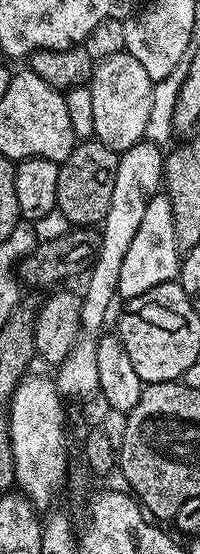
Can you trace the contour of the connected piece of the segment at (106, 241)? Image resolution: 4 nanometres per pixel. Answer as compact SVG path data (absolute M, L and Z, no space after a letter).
M147 140L134 144L120 154L118 180L114 180L114 192L110 196L110 212L106 212L102 229L99 231L100 251L95 264L87 271L88 283L85 284L84 290L82 289L80 335L74 348L68 353L68 359L55 367L56 387L60 397L69 403L82 404L90 400L90 396L100 392L96 349L105 329L104 321L112 310L112 301L117 301L118 298L118 276L122 276L122 260L126 257L126 251L129 250L134 235L138 233L138 227L142 225L146 204L150 204L150 200L161 189L165 157L165 151L157 143Z

